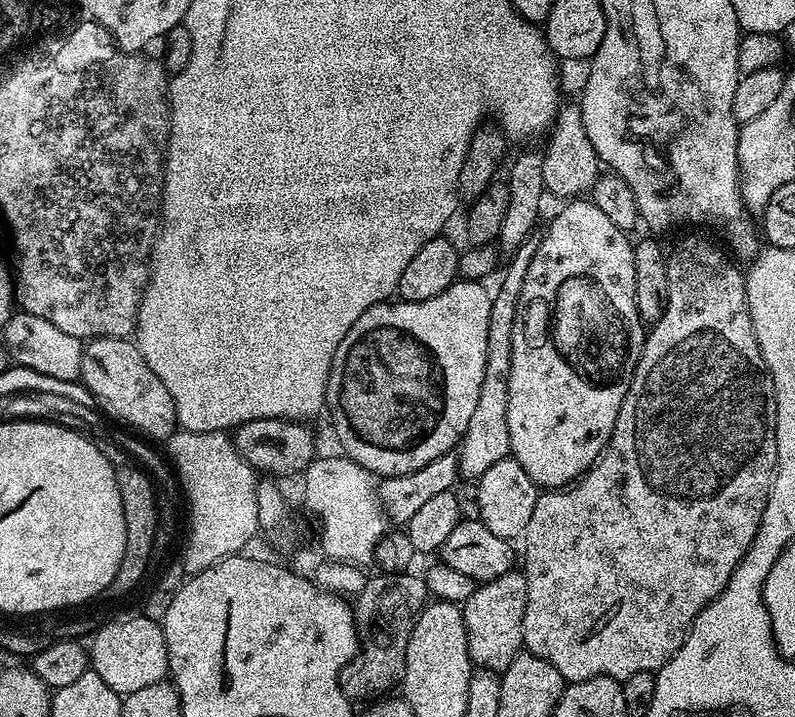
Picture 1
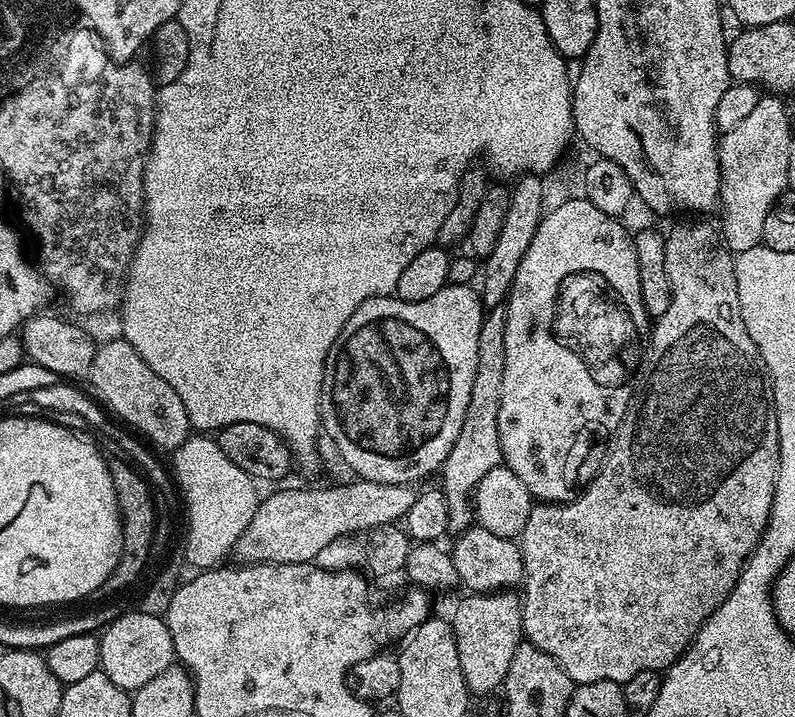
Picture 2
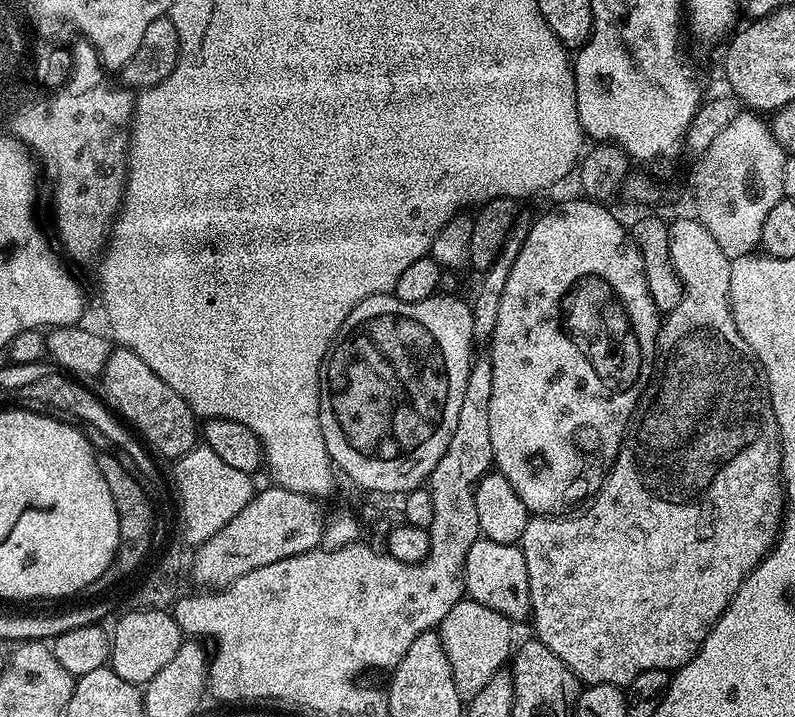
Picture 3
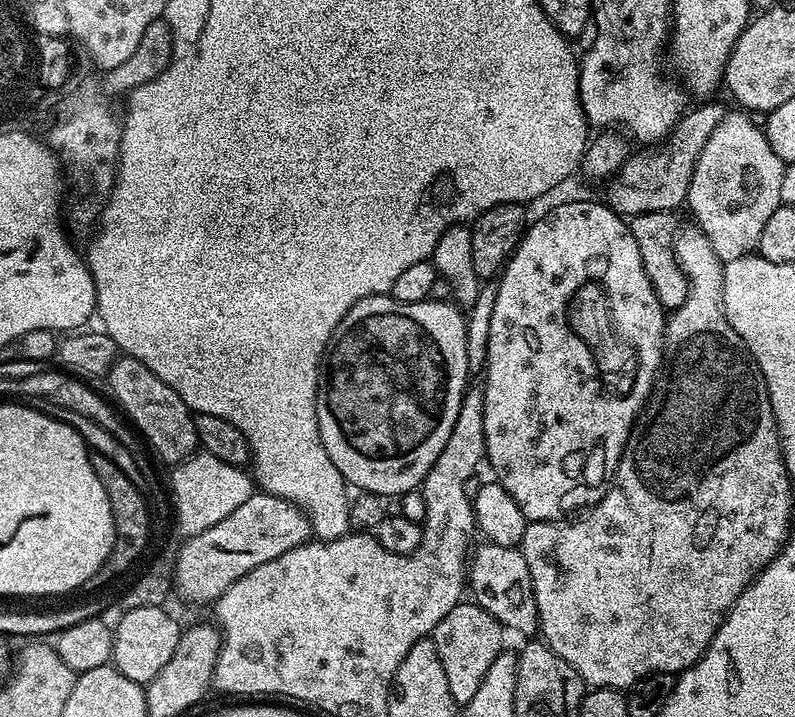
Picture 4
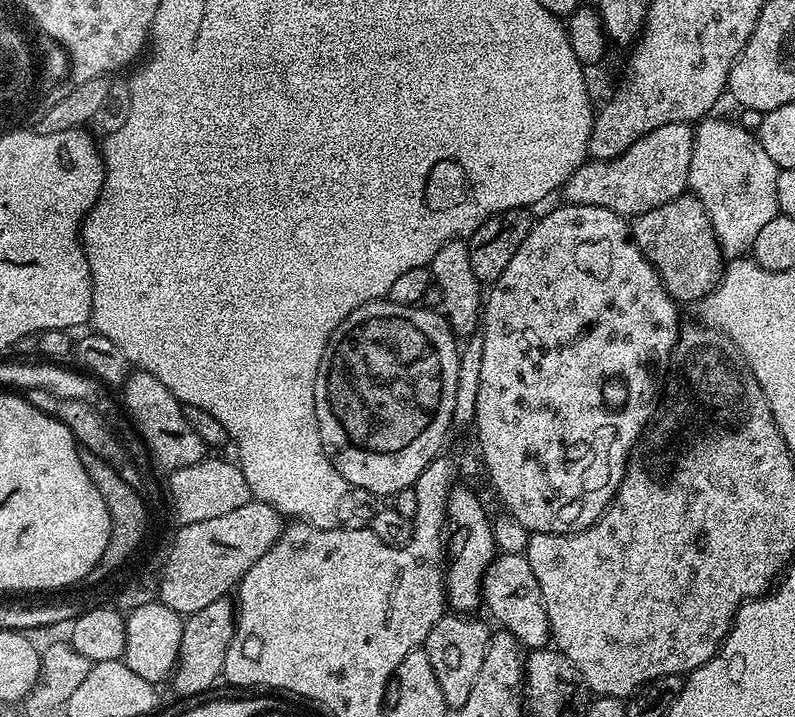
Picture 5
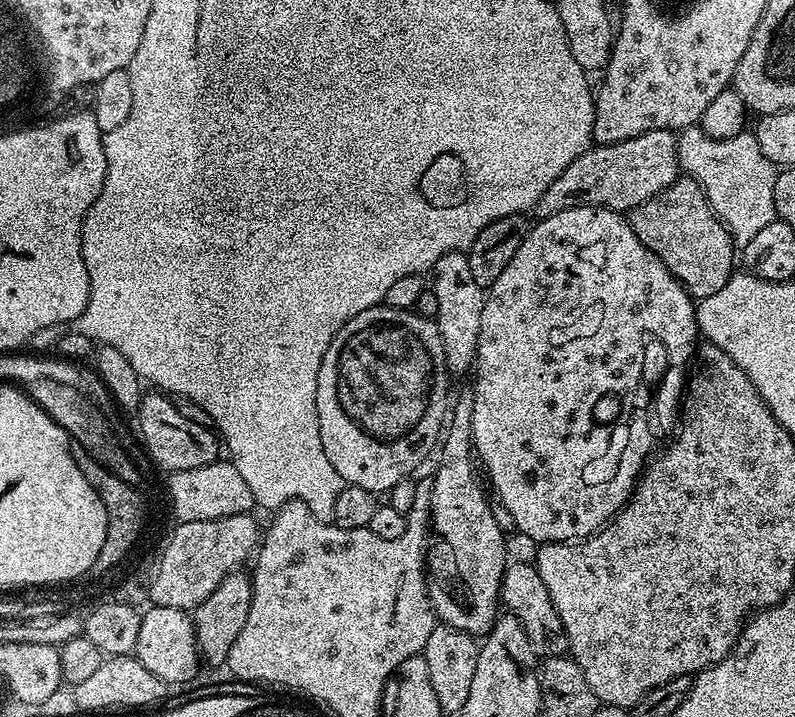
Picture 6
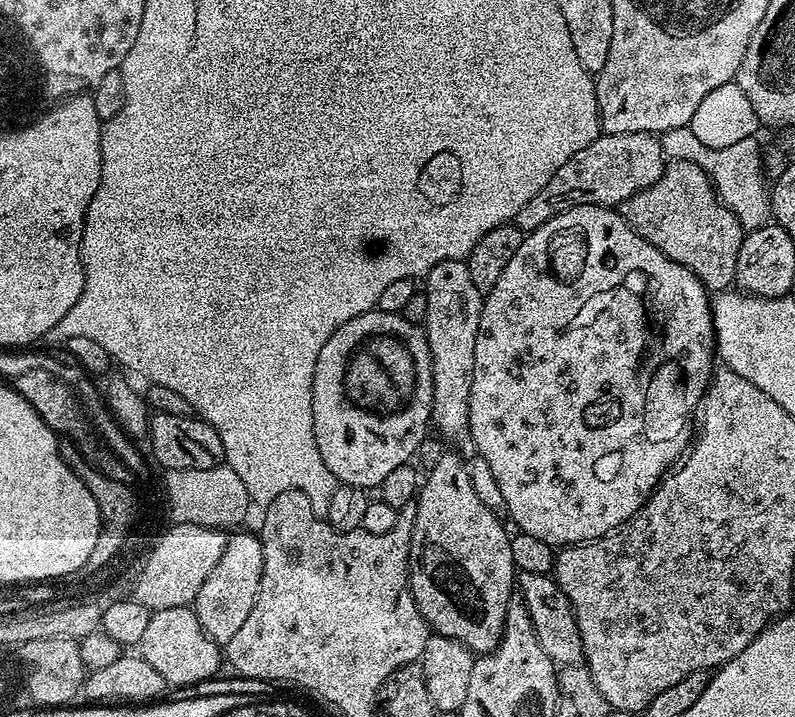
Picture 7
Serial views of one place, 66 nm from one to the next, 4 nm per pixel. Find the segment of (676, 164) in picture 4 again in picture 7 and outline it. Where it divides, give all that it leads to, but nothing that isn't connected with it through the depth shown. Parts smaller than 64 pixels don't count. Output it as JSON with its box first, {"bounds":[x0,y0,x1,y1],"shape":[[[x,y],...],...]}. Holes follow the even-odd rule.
{"bounds":[514,132,666,234],"shape":[[[651,132],[601,134],[597,140],[590,142],[590,146],[586,146],[586,150],[578,150],[578,154],[574,154],[566,166],[561,166],[558,174],[554,174],[554,178],[550,178],[550,182],[546,182],[546,186],[542,186],[542,190],[530,198],[530,202],[519,208],[514,223],[521,232],[527,234],[574,206],[619,206],[635,192],[654,186],[654,182],[662,178],[665,167],[666,157],[659,135]]]}

